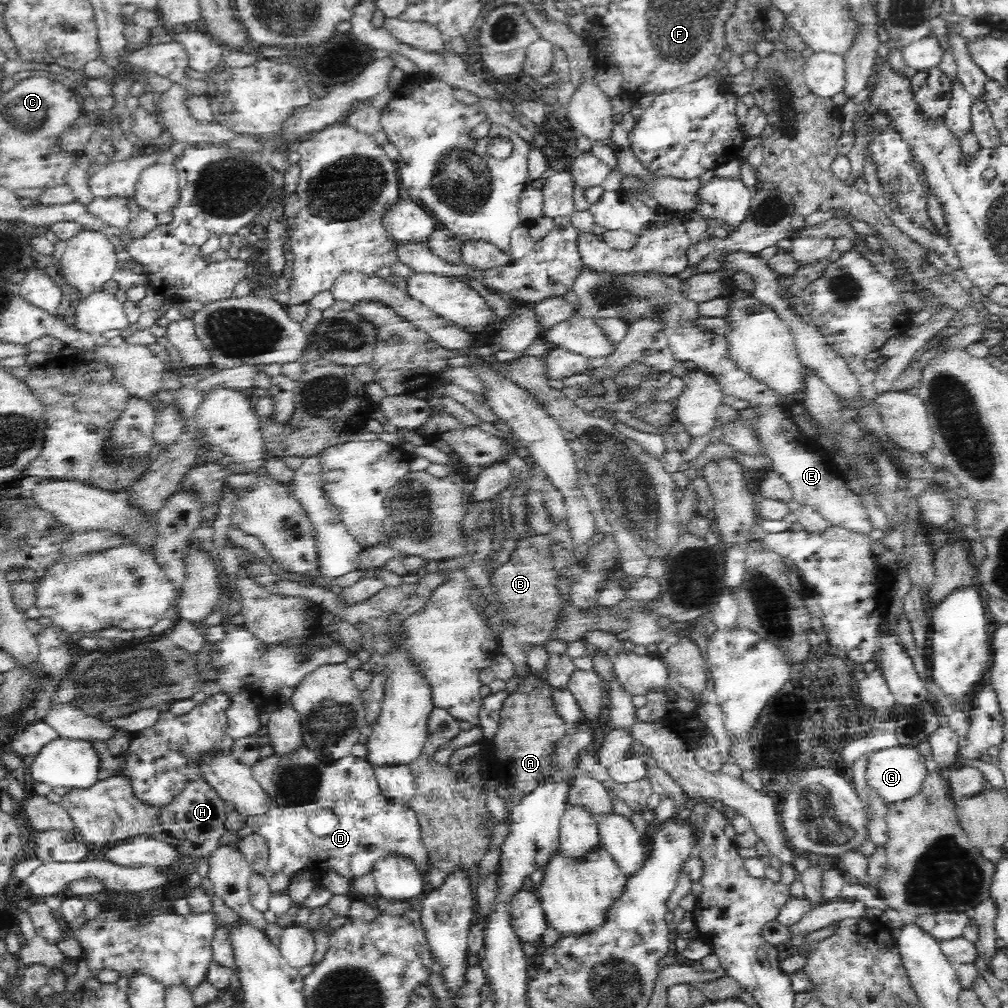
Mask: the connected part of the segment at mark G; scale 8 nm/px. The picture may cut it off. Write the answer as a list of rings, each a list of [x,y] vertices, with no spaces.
[[[896,745],[894,748],[875,751],[870,755],[866,770],[866,784],[868,789],[872,788],[882,798],[882,802],[888,804],[903,802],[920,792],[922,781],[928,773],[924,756],[916,748]]]

